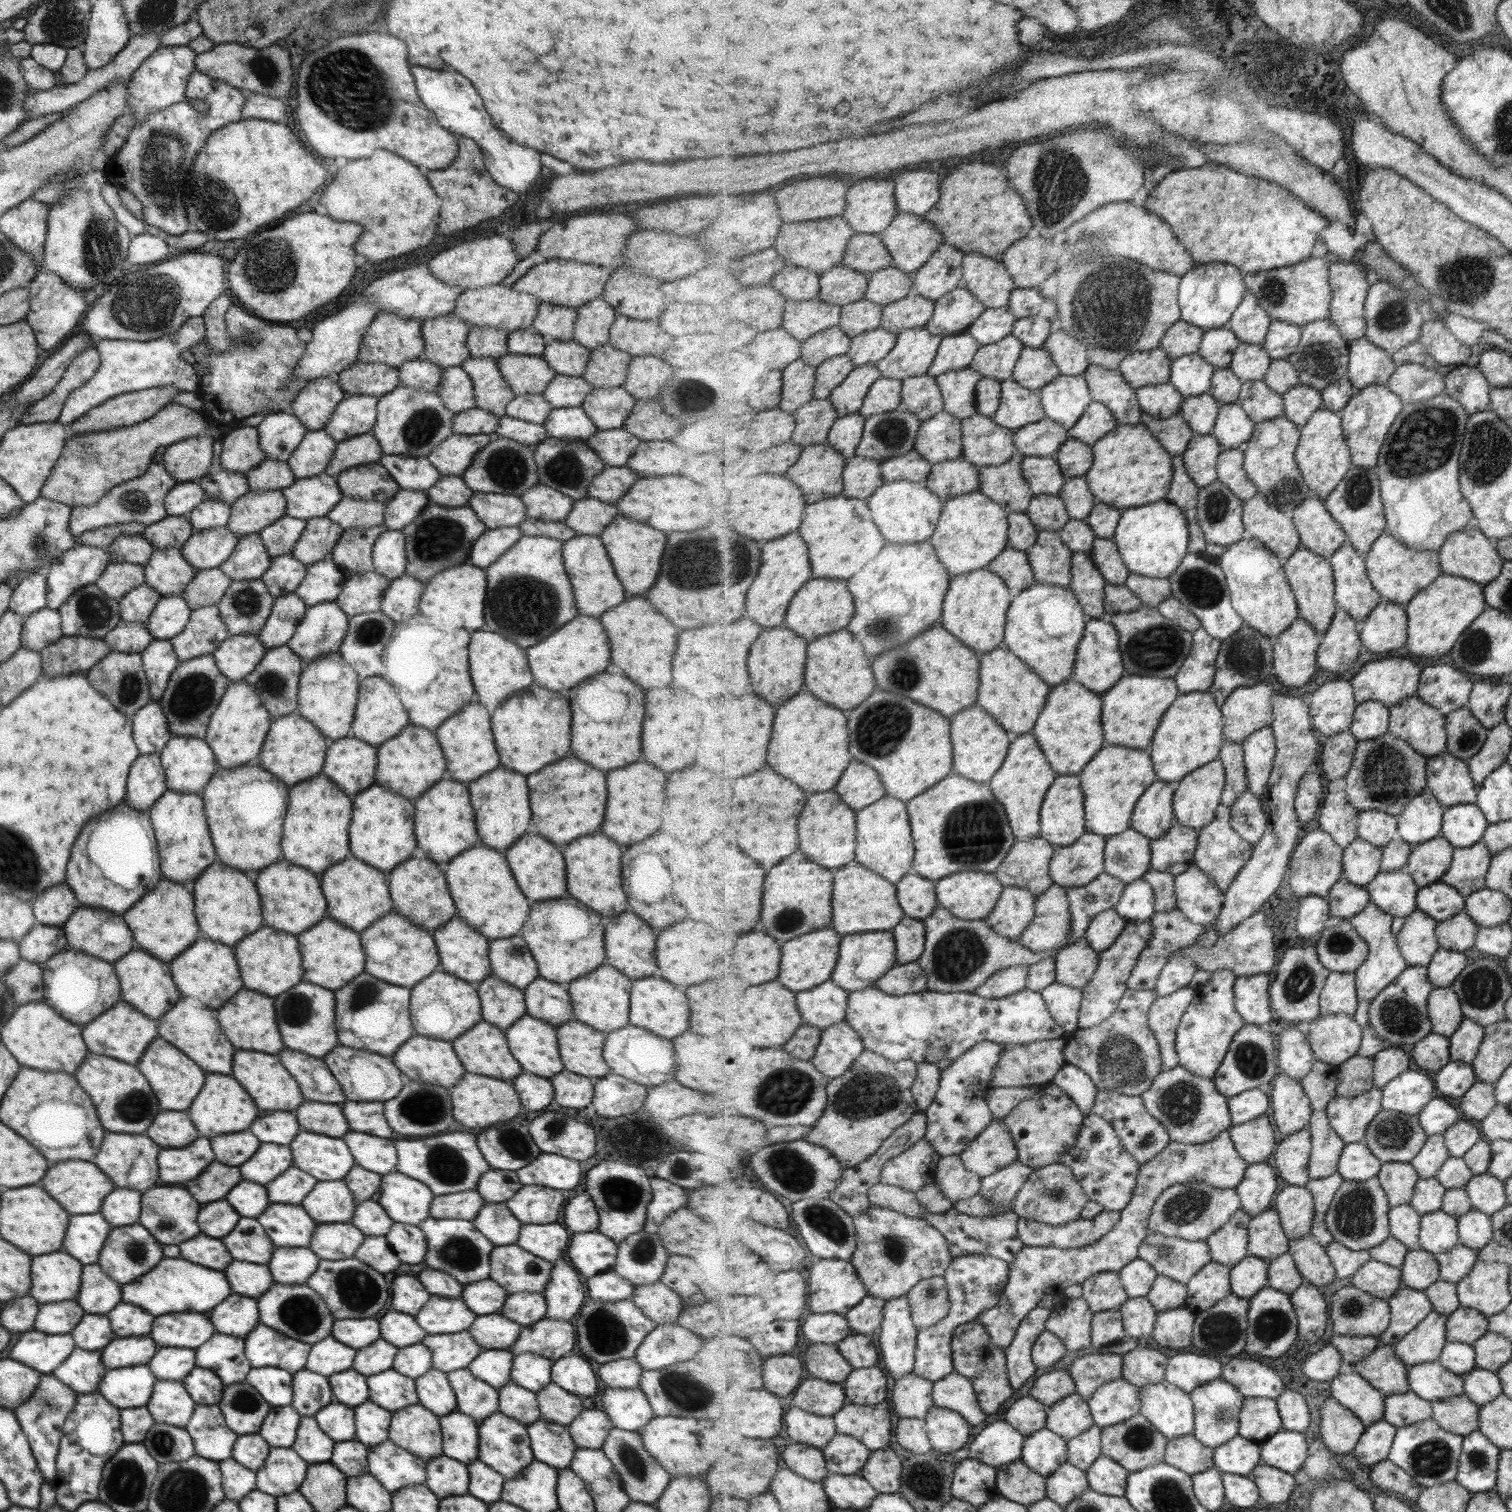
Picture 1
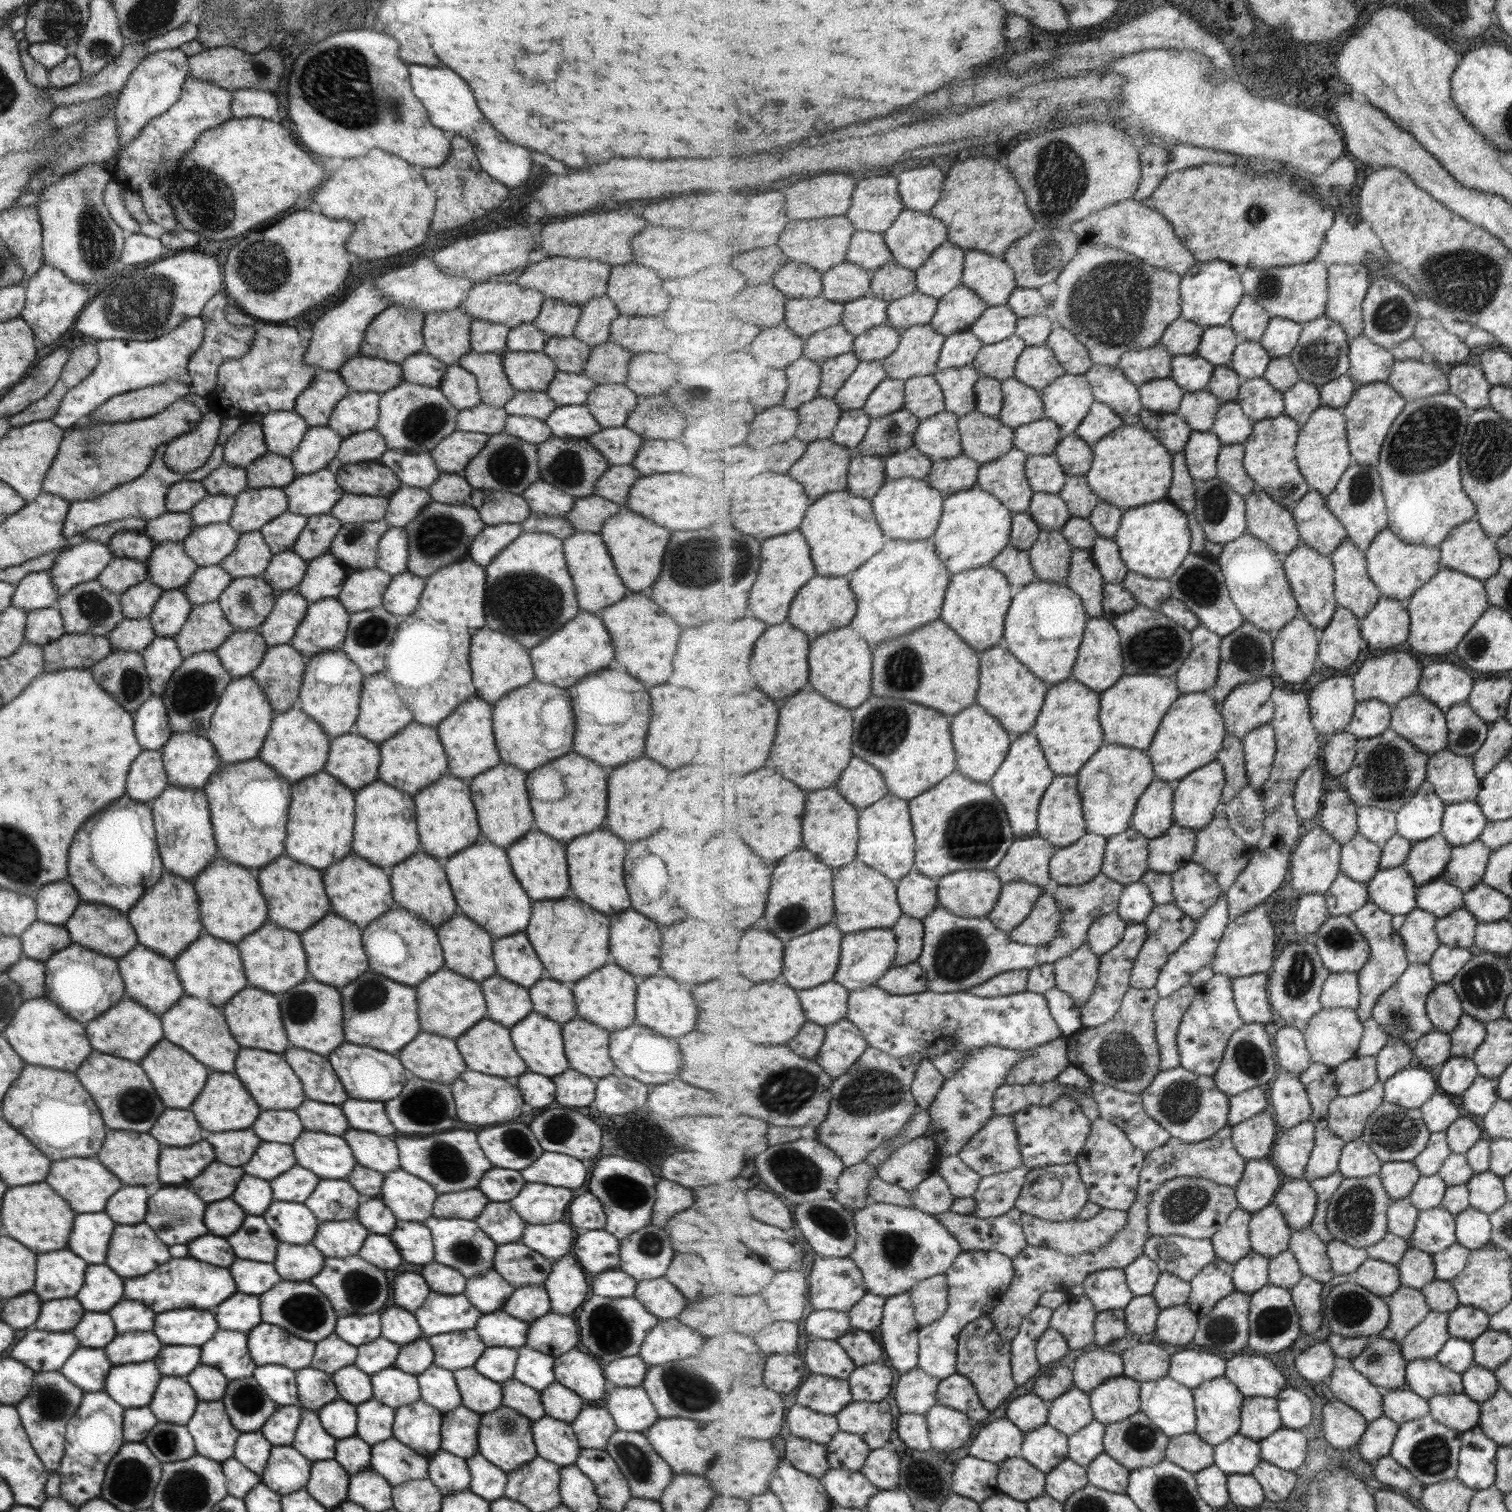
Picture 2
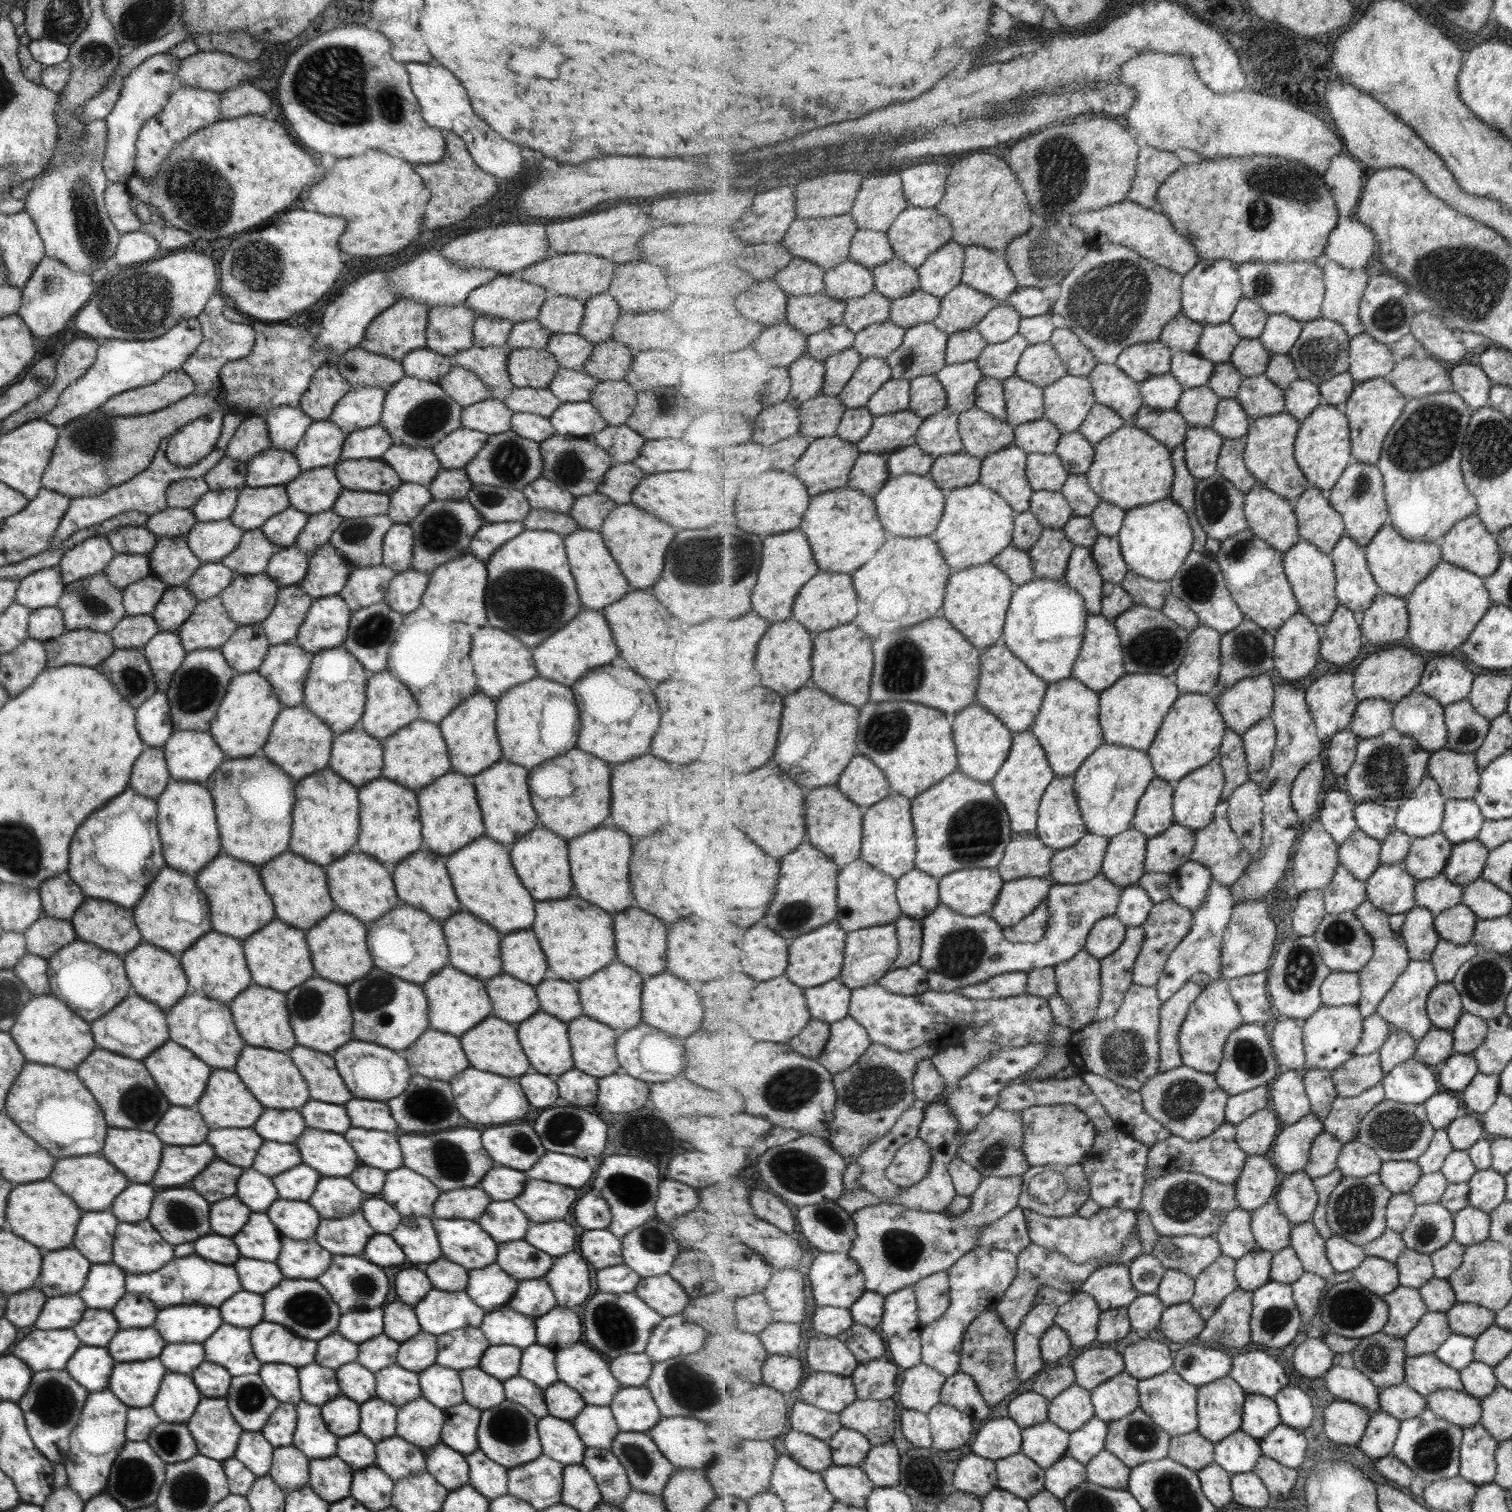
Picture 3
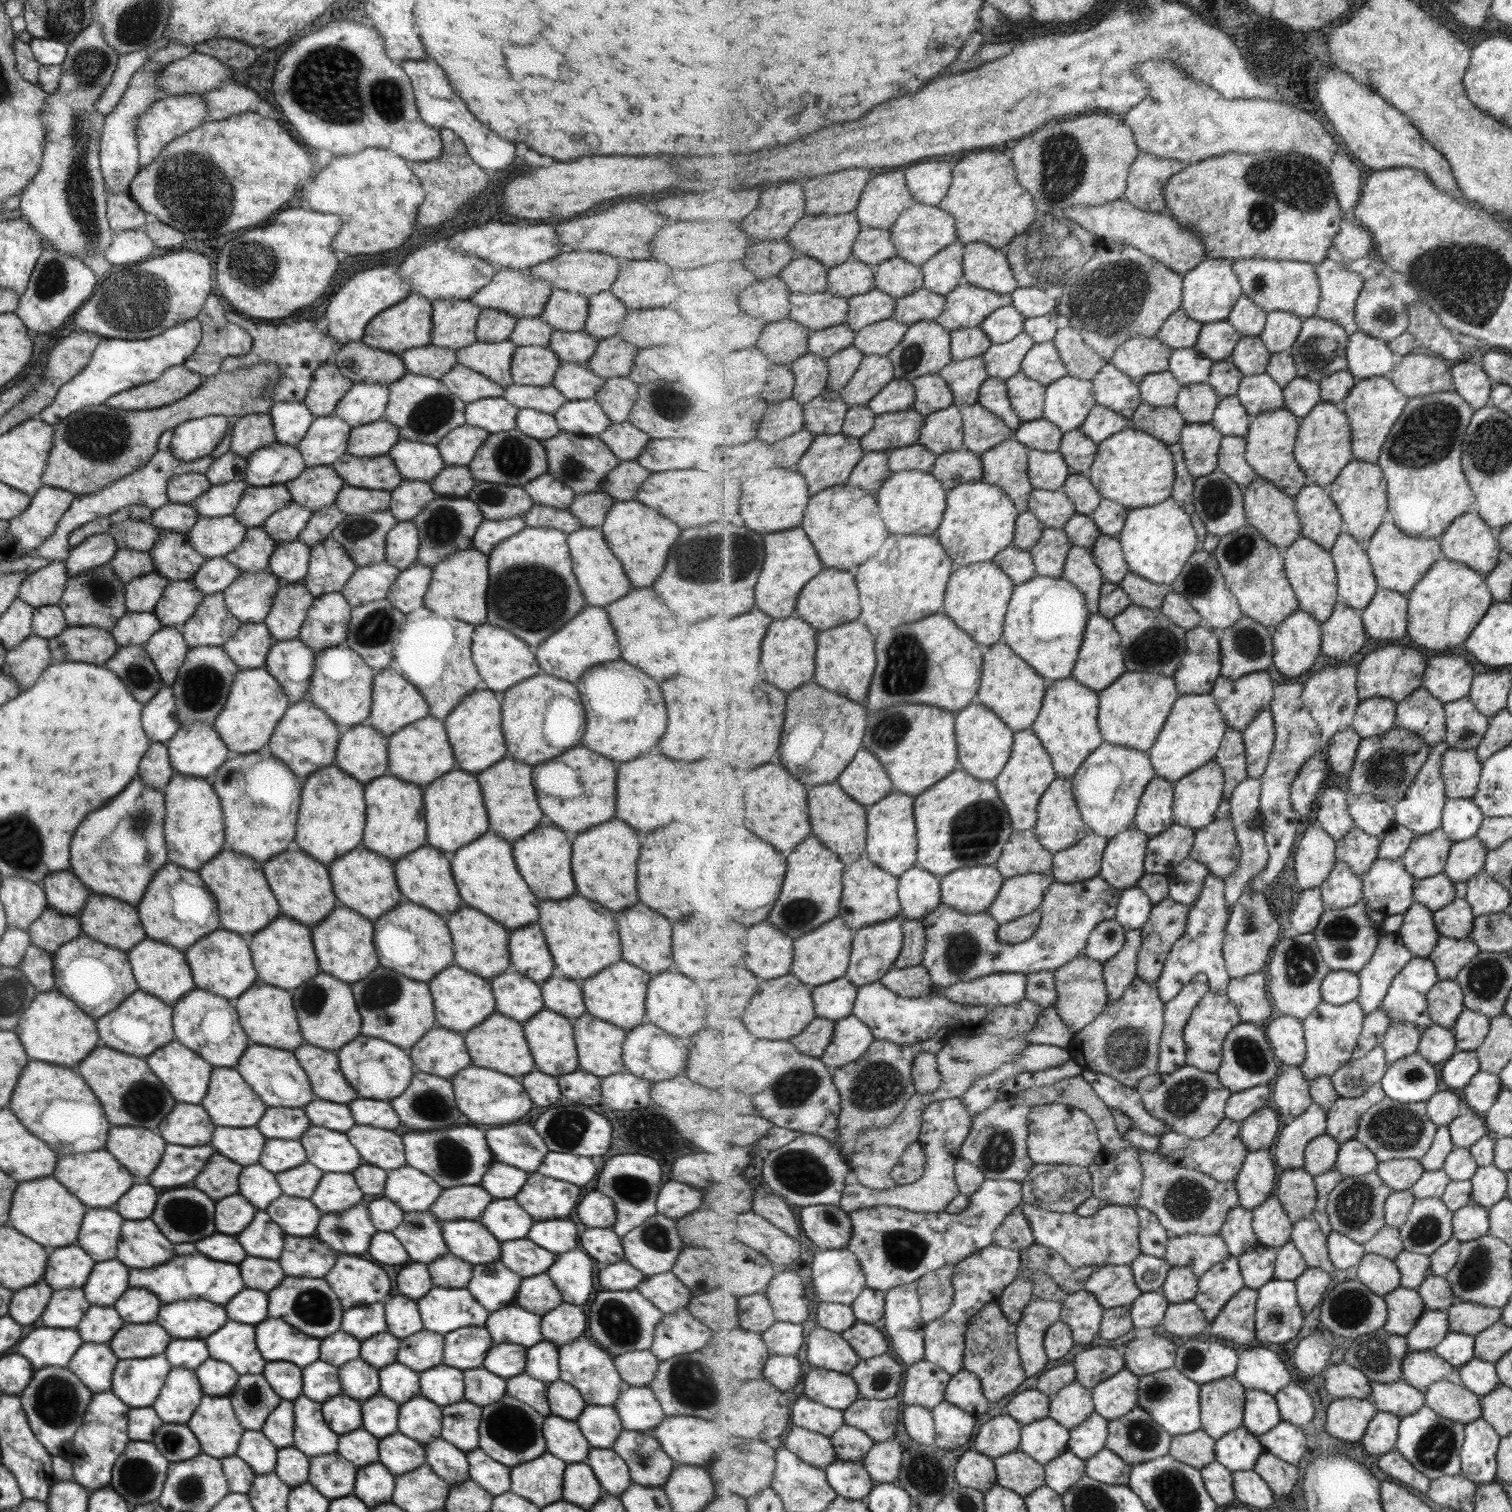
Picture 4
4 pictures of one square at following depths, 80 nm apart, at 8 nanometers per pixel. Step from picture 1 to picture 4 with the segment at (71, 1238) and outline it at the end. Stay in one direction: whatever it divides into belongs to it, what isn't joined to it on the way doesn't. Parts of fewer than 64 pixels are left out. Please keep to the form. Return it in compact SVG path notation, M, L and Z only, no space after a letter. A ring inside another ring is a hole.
M85 1208L75 1244L91 1260L103 1262L116 1258L116 1244L122 1218L113 1208Z

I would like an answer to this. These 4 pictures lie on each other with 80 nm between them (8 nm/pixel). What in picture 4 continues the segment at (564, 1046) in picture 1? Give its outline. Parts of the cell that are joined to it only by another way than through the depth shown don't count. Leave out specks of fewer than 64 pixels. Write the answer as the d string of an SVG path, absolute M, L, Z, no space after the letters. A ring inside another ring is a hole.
M583 1013L571 1020L578 1069L599 1079L624 1071L621 1047L626 1032Z

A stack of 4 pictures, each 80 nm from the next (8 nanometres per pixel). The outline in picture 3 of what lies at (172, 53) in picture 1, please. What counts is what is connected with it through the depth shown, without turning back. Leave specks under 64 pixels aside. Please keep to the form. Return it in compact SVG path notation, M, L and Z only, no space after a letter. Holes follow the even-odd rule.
M167 53L154 54L142 60L122 78L119 98L113 109L103 120L105 122L107 142L103 160L100 163L109 183L123 183L131 178L133 173L133 158L135 158L135 141L143 123L155 117L176 87L176 70L179 70L180 58Z

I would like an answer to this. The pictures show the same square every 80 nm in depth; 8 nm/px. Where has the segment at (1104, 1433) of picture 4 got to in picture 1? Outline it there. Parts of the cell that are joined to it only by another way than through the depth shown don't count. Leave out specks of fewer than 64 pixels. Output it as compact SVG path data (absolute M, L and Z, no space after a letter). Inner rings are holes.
M1094 1424L1087 1432L1069 1441L1068 1461L1081 1470L1088 1471L1102 1454L1104 1427Z

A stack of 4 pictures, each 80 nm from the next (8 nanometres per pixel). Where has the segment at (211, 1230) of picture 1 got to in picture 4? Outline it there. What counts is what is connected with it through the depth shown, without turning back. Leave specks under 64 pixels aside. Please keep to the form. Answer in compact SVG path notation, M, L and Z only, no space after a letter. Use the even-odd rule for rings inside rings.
M238 1193L215 1201L215 1233L238 1235L251 1222L256 1210Z

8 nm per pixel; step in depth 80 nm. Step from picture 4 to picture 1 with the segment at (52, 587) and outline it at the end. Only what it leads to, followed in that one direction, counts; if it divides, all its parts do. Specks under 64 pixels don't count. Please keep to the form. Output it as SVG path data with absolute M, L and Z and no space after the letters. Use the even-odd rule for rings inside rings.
M43 573L31 574L18 580L12 590L8 610L26 617L47 606L47 584Z

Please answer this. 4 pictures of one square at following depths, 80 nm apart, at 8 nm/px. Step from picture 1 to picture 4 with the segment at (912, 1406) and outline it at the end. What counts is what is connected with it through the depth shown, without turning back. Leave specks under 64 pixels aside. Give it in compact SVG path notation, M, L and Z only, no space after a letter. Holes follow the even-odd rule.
M923 1359L908 1367L902 1400L906 1405L916 1404L932 1411L946 1400L946 1390L952 1377L938 1364Z

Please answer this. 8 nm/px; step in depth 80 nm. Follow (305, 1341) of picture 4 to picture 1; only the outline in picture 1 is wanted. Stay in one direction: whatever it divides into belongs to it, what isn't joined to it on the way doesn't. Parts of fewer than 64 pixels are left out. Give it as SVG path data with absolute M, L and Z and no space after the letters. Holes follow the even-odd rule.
M259 1323L243 1339L244 1355L251 1368L274 1366L289 1374L304 1368L311 1344L287 1338Z

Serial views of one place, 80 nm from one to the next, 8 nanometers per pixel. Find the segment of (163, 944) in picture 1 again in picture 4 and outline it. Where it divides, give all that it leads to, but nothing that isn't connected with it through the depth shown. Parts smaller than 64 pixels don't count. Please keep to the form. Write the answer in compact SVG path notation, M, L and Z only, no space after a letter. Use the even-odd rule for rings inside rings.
M172 862L165 863L147 883L147 888L135 907L140 925L143 927L147 939L168 944L183 953L203 935L217 930L220 924L215 910L207 917L203 926L199 926L203 920L181 920L181 918L177 920L173 916L173 900L171 900L169 892L171 892L171 888L173 888L175 883L181 881L186 882L189 886L202 886L201 879L196 871L181 868Z

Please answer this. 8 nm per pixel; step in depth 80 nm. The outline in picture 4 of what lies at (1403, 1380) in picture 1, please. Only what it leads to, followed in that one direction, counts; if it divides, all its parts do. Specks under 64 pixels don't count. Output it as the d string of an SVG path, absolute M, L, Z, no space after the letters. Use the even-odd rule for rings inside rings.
M1383 1328L1353 1340L1345 1360L1359 1367L1372 1381L1389 1384L1404 1378L1402 1364L1409 1350L1407 1337Z

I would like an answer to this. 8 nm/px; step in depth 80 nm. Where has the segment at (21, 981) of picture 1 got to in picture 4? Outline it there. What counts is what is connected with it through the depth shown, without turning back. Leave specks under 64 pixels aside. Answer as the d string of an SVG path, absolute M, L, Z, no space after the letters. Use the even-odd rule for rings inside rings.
M29 945L16 968L23 973L24 978L33 986L36 993L53 990L52 970L54 963L48 952Z

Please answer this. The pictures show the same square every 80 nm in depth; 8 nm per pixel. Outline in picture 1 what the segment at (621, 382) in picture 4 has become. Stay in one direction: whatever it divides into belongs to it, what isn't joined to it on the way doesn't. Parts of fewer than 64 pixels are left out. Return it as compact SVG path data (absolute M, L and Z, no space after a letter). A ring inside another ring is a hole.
M623 387L597 388L585 396L580 407L598 431L611 430L622 428L635 401Z

